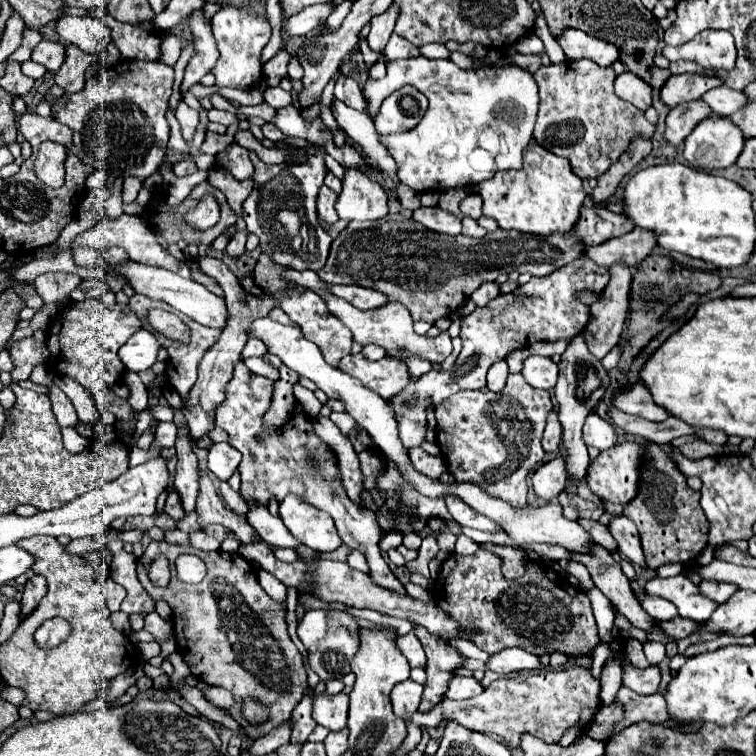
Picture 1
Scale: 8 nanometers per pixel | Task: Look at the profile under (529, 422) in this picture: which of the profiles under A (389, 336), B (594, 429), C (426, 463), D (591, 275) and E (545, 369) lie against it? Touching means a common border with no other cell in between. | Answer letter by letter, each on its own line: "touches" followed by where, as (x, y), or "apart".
A: apart
B: apart
C: touches (445, 460)
D: touches (458, 391)
E: touches (531, 384)

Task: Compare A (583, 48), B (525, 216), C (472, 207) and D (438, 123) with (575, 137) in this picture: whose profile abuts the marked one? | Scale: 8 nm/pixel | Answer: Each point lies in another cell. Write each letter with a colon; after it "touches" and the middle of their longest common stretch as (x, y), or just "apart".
A: touches (590, 60)
B: touches (560, 156)
C: apart
D: touches (537, 106)

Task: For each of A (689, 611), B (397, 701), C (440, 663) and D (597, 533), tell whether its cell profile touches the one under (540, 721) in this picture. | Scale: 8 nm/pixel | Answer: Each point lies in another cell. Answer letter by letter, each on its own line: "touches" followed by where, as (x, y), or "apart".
A: apart
B: touches (410, 713)
C: touches (432, 707)
D: apart

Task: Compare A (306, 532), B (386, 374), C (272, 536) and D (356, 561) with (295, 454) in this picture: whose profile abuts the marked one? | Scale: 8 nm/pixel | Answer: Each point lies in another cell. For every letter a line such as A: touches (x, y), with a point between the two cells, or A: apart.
A: touches (318, 508)
B: apart
C: touches (257, 503)
D: touches (365, 558)

